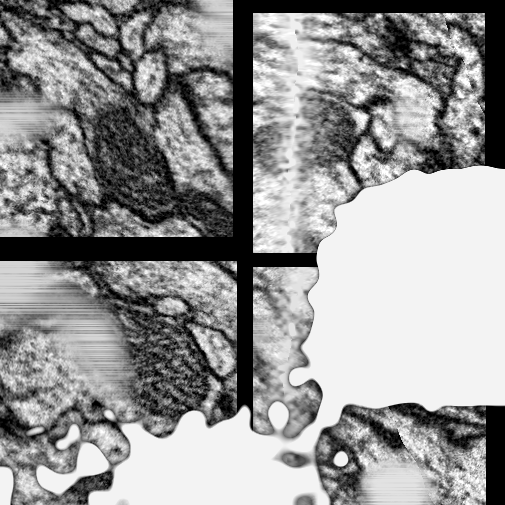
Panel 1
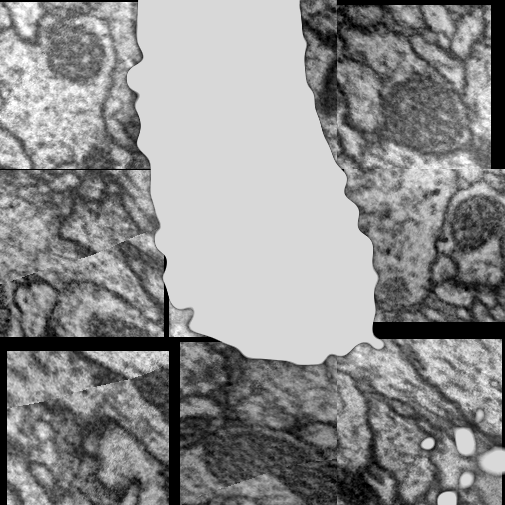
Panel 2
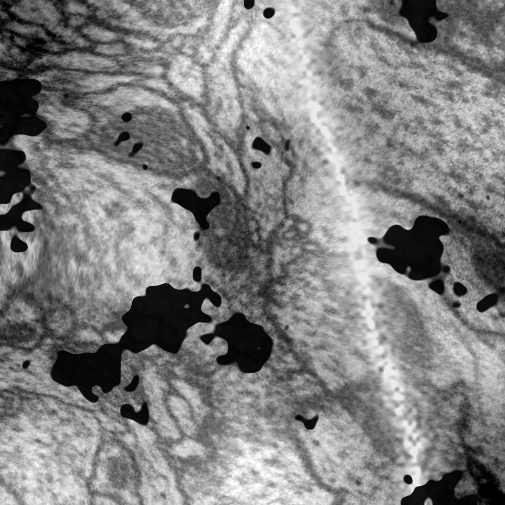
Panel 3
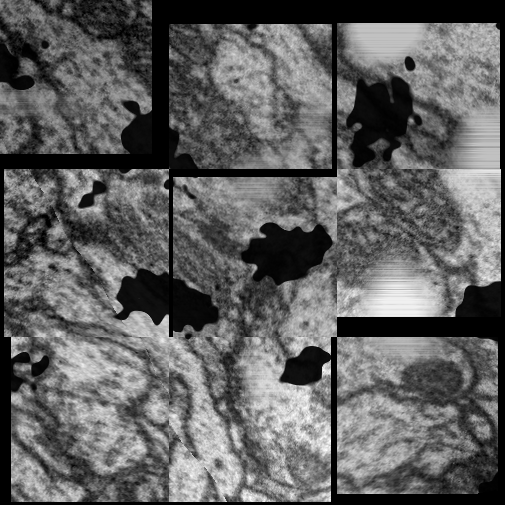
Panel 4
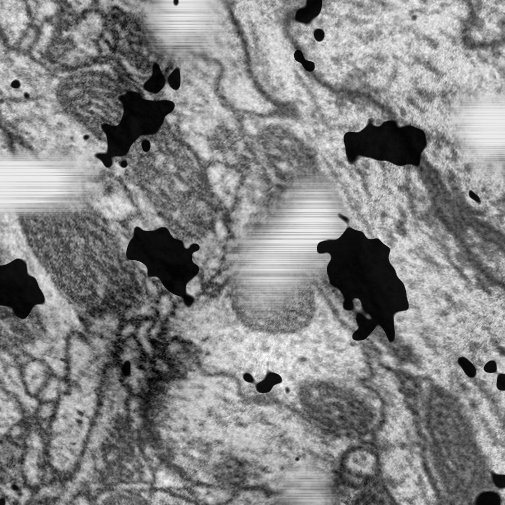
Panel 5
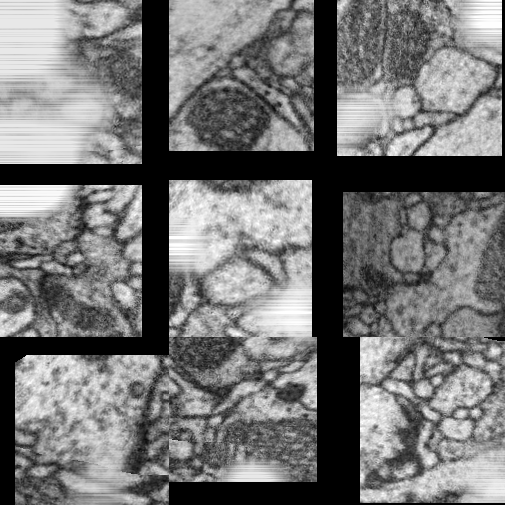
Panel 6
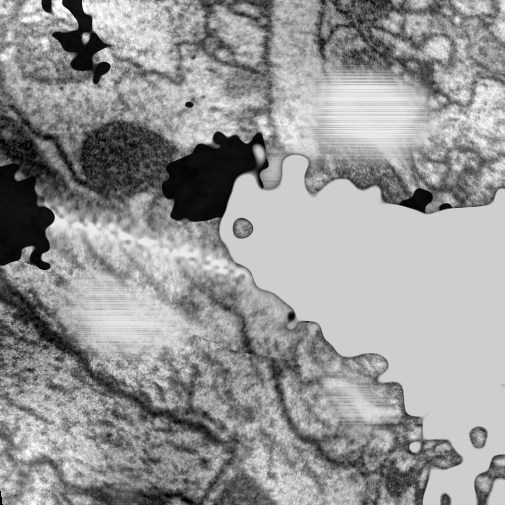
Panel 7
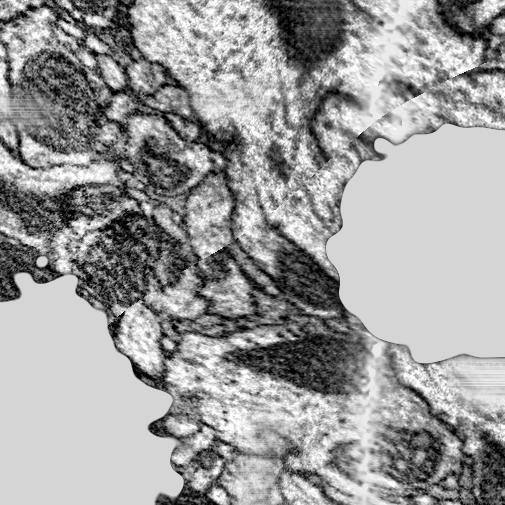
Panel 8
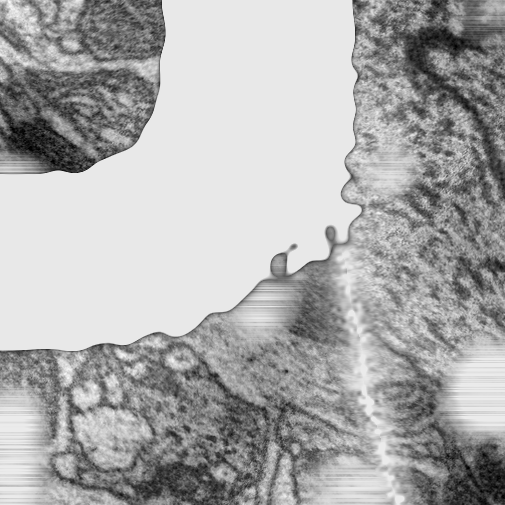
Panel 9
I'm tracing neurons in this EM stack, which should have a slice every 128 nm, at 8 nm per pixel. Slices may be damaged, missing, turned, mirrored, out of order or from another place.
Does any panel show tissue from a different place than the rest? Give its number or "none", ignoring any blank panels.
6

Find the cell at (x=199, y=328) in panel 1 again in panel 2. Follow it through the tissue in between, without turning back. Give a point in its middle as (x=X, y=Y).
(x=35, y=299)

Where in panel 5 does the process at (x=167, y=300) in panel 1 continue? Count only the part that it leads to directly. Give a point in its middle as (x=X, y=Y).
(x=110, y=200)

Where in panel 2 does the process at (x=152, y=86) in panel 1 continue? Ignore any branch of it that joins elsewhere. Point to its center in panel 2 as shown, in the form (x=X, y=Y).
(x=471, y=28)

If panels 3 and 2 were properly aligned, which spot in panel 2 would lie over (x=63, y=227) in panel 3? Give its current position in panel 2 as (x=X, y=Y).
(x=235, y=375)

